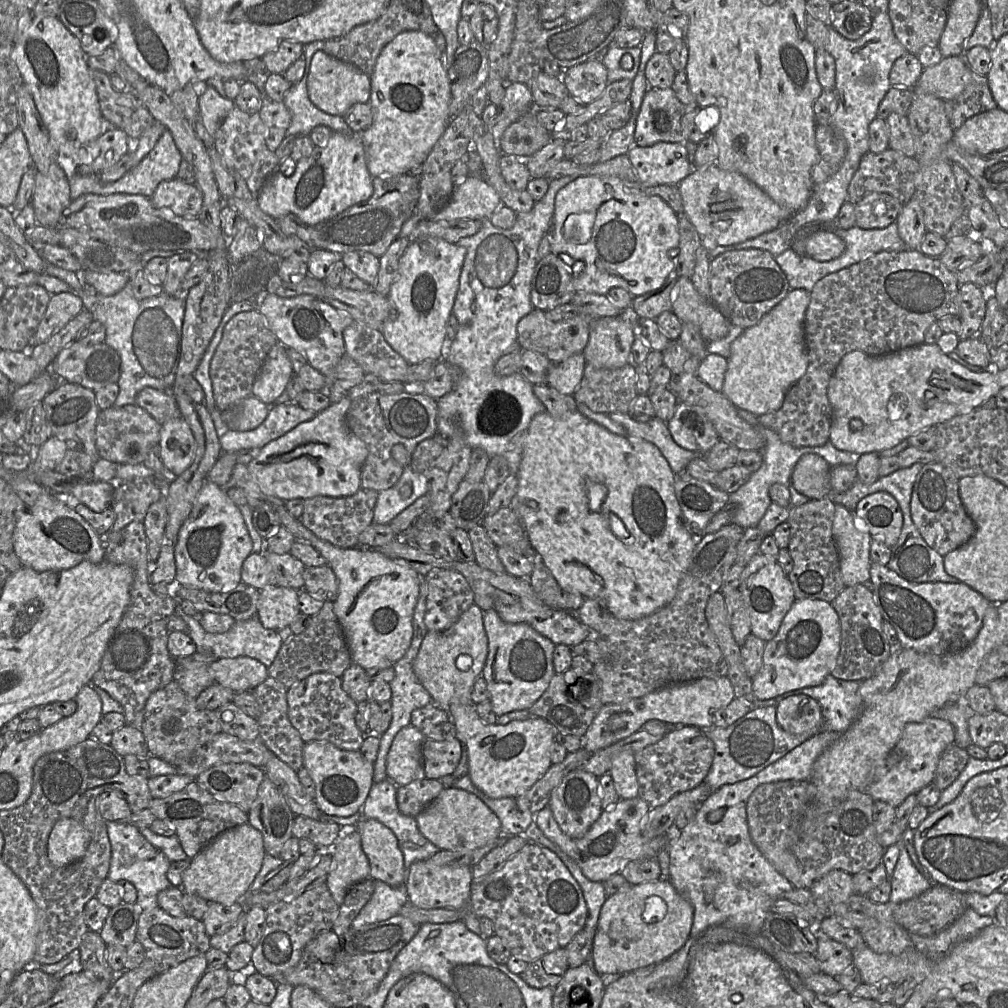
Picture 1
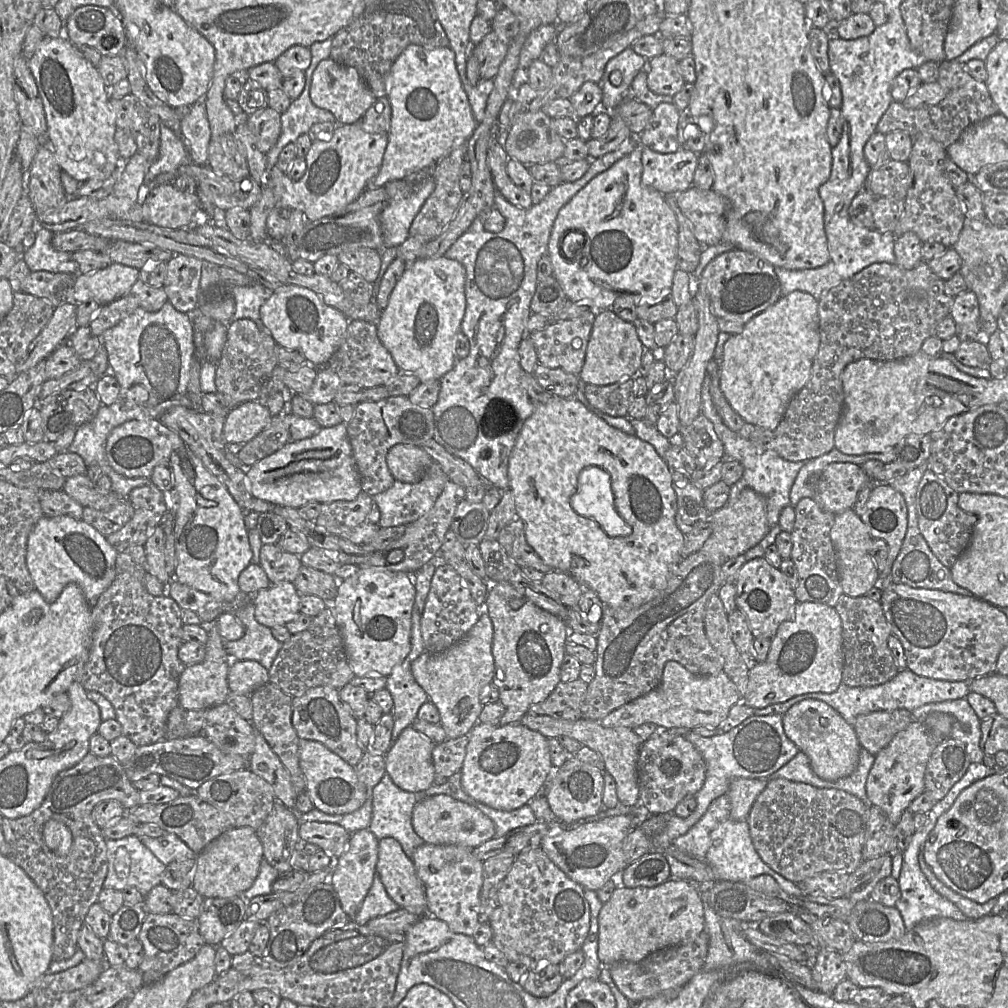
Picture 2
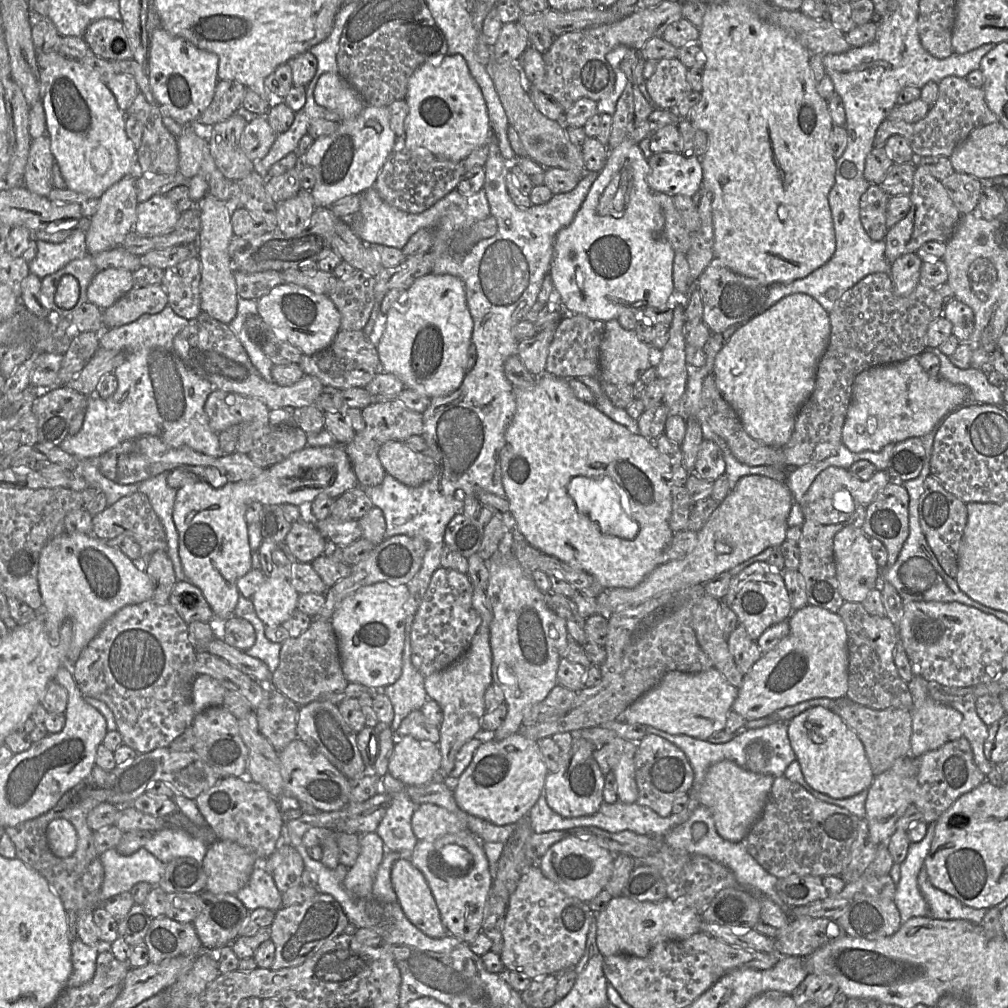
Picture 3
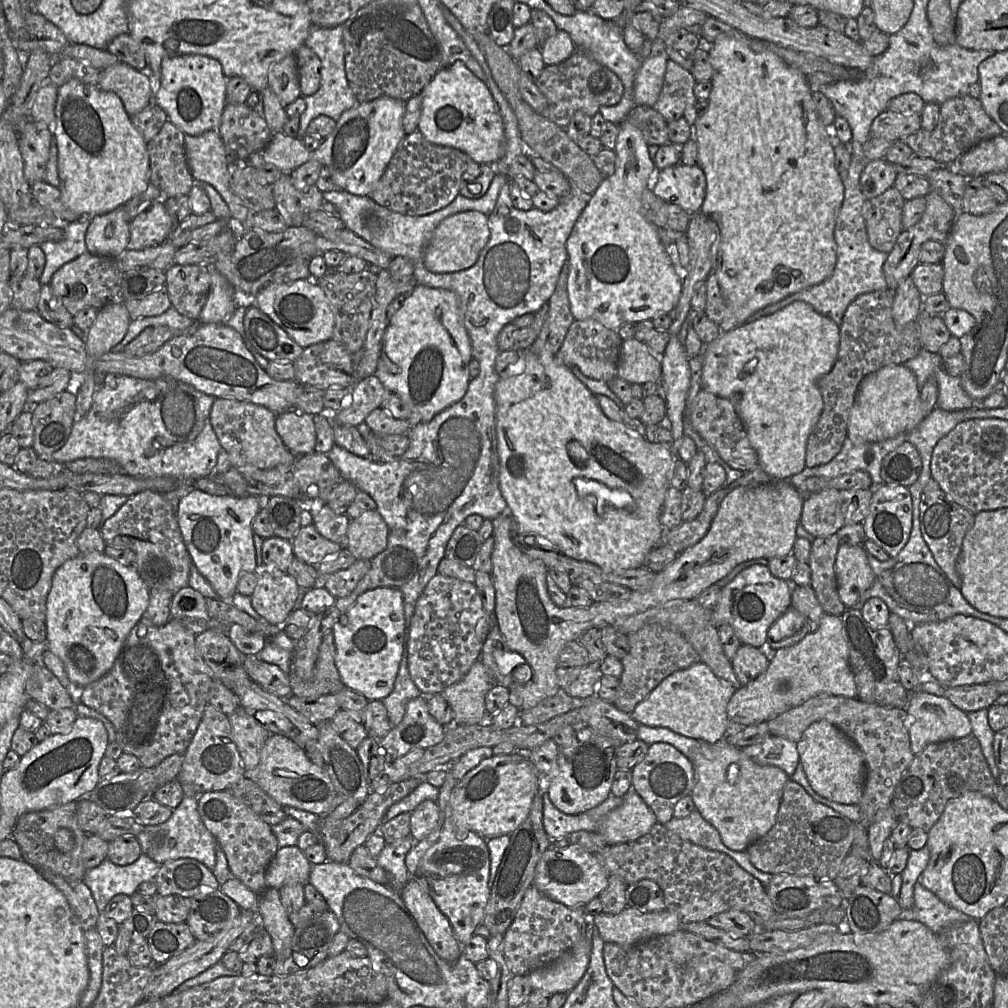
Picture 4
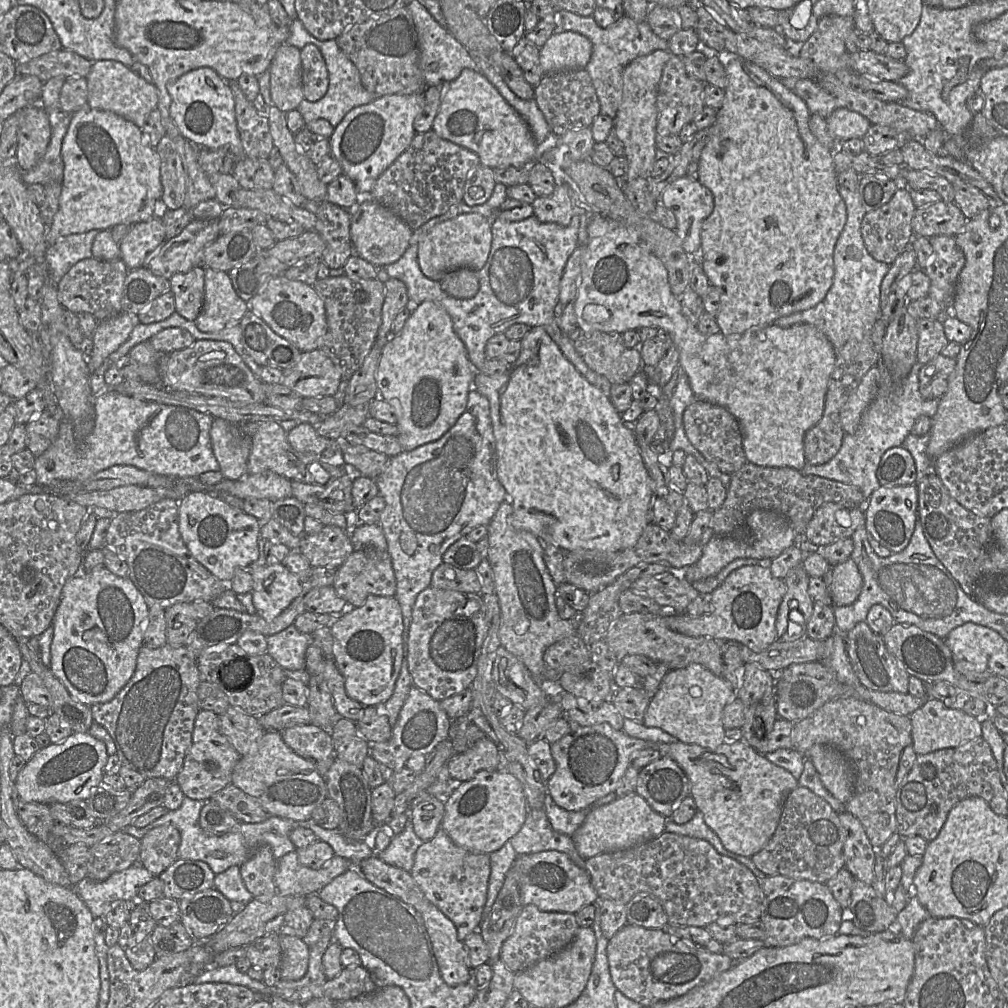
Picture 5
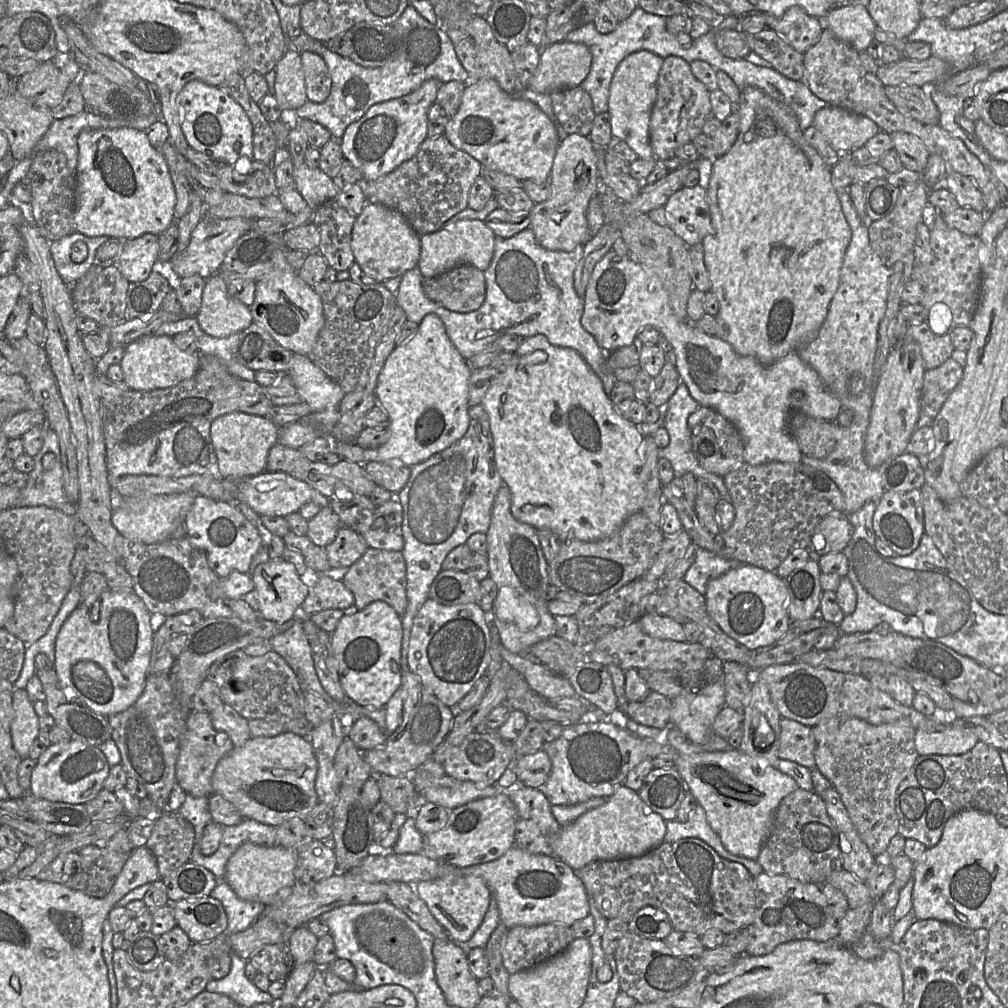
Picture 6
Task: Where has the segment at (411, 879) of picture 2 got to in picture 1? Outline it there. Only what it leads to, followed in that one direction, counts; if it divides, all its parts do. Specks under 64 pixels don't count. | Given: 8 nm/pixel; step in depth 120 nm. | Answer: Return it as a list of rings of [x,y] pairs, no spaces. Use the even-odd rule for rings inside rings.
[[[362,819],[356,826],[361,846],[370,864],[370,877],[391,887],[405,884],[407,868],[392,830],[375,819]]]

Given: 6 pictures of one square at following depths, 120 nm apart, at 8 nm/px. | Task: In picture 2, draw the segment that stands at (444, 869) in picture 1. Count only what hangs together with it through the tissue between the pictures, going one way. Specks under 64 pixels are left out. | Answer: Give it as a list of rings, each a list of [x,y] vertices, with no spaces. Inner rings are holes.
[[[425,843],[415,849],[413,856],[411,858],[415,866],[417,876],[422,881],[424,888],[425,888],[425,894],[426,894],[426,899],[427,899],[427,914],[426,915],[431,915],[434,918],[445,922],[450,928],[450,930],[453,931],[454,933],[464,934],[467,936],[473,936],[478,925],[480,924],[479,923],[480,903],[481,903],[480,893],[481,893],[481,888],[483,885],[483,862],[477,859],[473,855],[472,849],[473,848],[469,848],[463,845],[433,845],[433,844]]]

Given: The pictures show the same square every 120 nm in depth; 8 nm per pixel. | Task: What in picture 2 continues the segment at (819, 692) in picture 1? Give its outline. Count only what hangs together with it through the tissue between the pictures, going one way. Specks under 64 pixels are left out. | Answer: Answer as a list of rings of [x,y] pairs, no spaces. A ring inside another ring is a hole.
[[[906,668],[899,670],[895,677],[880,685],[851,687],[842,682],[835,692],[813,692],[807,693],[806,696],[808,698],[819,698],[819,700],[834,708],[848,724],[854,726],[856,718],[860,714],[900,709],[913,711],[929,703],[966,698],[969,692],[969,682],[937,680],[917,675]]]

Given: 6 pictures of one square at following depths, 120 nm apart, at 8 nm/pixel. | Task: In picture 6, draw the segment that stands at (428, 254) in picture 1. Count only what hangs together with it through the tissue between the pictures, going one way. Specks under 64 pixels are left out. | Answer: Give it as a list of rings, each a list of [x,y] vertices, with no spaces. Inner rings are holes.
[[[435,313],[427,314],[416,333],[398,345],[379,374],[375,395],[389,418],[389,438],[377,449],[364,449],[356,442],[337,443],[334,452],[341,460],[363,464],[369,461],[401,460],[411,467],[461,439],[469,426],[469,380],[472,368],[447,335]]]

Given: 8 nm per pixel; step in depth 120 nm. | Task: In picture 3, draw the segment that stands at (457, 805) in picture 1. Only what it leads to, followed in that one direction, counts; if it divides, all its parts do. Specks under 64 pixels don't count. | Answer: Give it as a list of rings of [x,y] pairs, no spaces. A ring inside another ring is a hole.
[[[432,803],[417,806],[411,818],[411,827],[419,841],[433,841],[445,834],[467,830],[457,815]]]

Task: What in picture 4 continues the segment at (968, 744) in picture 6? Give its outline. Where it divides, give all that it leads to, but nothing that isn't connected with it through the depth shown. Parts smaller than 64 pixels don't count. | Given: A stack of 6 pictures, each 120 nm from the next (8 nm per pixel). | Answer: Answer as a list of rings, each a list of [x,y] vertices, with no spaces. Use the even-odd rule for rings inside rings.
[[[917,689],[909,692],[909,701],[905,709],[910,716],[910,747],[914,755],[921,753],[928,744],[971,735],[972,727],[967,714],[947,698]]]

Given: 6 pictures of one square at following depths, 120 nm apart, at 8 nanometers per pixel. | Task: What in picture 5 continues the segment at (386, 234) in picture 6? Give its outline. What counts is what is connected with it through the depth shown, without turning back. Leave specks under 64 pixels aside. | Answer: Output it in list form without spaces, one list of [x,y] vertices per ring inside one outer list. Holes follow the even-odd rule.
[[[370,193],[358,194],[358,204],[360,204],[356,213],[352,216],[350,237],[353,246],[353,255],[370,262],[377,268],[385,267],[386,265],[395,263],[407,250],[413,230],[407,225],[398,215],[393,213],[388,208],[384,207],[373,199]]]

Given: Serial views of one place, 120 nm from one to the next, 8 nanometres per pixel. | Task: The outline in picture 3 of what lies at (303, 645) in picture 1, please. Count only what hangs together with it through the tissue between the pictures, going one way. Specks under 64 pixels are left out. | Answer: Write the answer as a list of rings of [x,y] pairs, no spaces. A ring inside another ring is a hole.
[[[313,619],[305,633],[282,643],[279,665],[271,677],[272,688],[300,707],[322,695],[341,692],[348,683],[342,671],[337,636],[331,620],[324,619]]]

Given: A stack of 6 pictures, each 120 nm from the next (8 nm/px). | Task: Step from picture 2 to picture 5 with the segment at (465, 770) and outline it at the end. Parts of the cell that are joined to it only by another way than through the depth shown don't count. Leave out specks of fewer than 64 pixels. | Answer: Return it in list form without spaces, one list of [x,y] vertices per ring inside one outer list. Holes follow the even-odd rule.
[[[481,770],[457,788],[445,800],[445,814],[441,828],[458,846],[474,854],[491,854],[511,840],[522,828],[528,814],[528,803],[519,780],[510,772]]]

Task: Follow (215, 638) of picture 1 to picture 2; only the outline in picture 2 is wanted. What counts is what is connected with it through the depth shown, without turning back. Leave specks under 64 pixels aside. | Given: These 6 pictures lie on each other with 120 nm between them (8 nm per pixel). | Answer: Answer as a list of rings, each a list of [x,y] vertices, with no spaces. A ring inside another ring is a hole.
[[[248,603],[234,613],[245,628],[242,638],[235,641],[223,639],[223,647],[231,660],[251,660],[269,670],[282,647],[273,637],[271,628],[255,619],[254,604]]]

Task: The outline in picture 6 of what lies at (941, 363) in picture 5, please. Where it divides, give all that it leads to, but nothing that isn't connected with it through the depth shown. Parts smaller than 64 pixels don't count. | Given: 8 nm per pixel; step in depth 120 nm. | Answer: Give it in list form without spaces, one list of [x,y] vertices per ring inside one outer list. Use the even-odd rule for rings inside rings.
[[[951,357],[937,368],[926,370],[922,388],[922,413],[934,420],[962,377],[963,367]]]

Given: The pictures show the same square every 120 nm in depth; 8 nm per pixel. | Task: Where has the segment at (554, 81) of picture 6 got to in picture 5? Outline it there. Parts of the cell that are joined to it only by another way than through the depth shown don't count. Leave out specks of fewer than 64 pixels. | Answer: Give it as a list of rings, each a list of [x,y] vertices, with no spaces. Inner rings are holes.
[[[555,31],[540,48],[543,76],[567,69],[586,68],[593,45],[584,35],[573,31]]]

